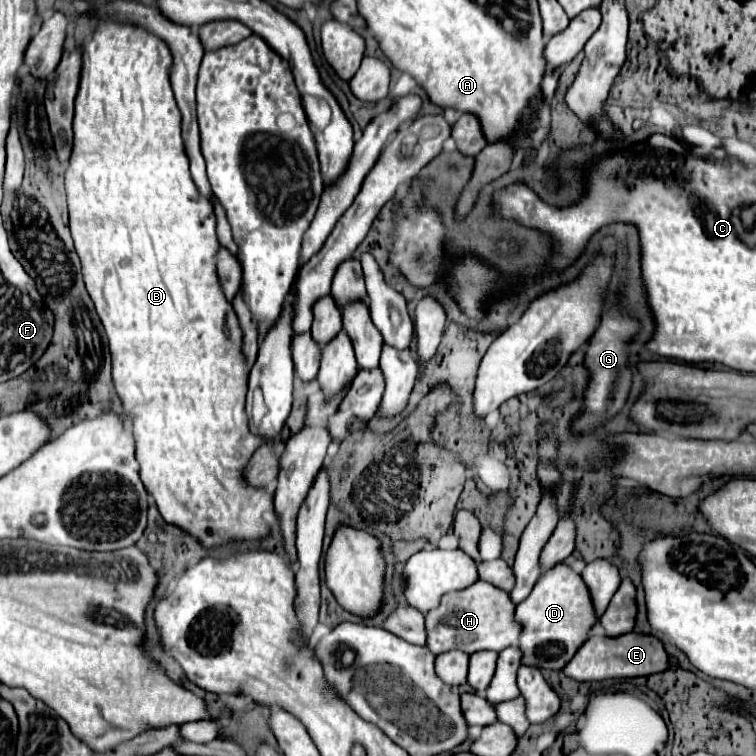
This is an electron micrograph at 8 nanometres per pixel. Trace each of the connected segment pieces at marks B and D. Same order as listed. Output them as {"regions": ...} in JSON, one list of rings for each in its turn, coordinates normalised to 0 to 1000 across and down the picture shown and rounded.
{"regions":[[[[134,29],[120,50],[110,61],[110,95],[104,124],[98,135],[97,155],[97,193],[91,220],[86,225],[86,249],[91,265],[91,302],[99,317],[99,331],[107,341],[110,368],[118,392],[126,399],[128,415],[136,423],[144,463],[149,474],[149,505],[152,516],[163,529],[163,542],[176,553],[176,577],[181,585],[181,608],[187,614],[187,635],[192,646],[205,659],[208,675],[221,693],[247,701],[269,725],[290,725],[311,717],[329,717],[329,714],[348,714],[358,709],[358,693],[348,688],[348,677],[361,677],[366,690],[366,675],[361,669],[361,653],[351,646],[329,643],[319,627],[324,622],[324,611],[335,603],[335,598],[348,587],[340,574],[329,574],[329,553],[324,553],[324,521],[327,521],[327,503],[329,503],[329,484],[327,474],[319,463],[319,429],[313,426],[313,415],[306,399],[298,394],[290,368],[287,368],[287,291],[282,283],[282,272],[266,262],[253,228],[250,228],[250,209],[245,209],[245,190],[239,183],[239,148],[229,130],[229,119],[224,111],[224,87],[226,87],[226,69],[216,53],[208,48],[179,37],[173,32],[157,29]]],[[[737,746],[731,754],[718,757],[702,786],[684,799],[681,815],[692,825],[692,836],[687,841],[692,878],[724,886],[742,886],[753,878],[761,860],[779,844],[779,836],[790,823],[779,778],[750,746]]]]}

